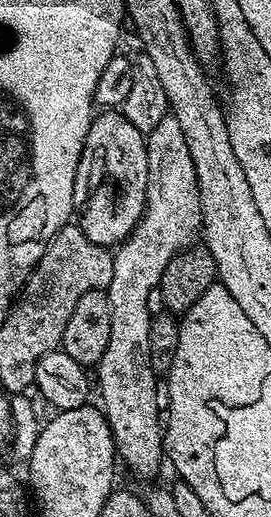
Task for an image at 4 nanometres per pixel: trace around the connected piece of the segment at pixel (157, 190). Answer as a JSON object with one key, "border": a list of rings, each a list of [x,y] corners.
{"border":[[[172,115],[161,119],[160,123],[157,123],[157,127],[153,129],[145,137],[146,147],[146,158],[148,160],[148,178],[146,179],[146,207],[143,209],[142,218],[135,225],[133,231],[127,236],[126,240],[120,244],[113,253],[113,279],[109,283],[106,295],[111,304],[111,326],[109,327],[109,347],[105,347],[105,355],[101,355],[99,364],[97,366],[97,372],[99,372],[99,385],[97,381],[97,393],[99,389],[99,397],[101,402],[101,408],[103,414],[107,417],[107,422],[111,428],[111,434],[115,440],[115,452],[118,460],[123,461],[136,473],[139,477],[155,477],[159,473],[159,468],[165,465],[165,446],[163,444],[163,434],[165,432],[164,422],[161,420],[161,389],[155,386],[157,381],[157,374],[153,371],[153,367],[149,363],[149,327],[151,326],[151,318],[153,316],[153,309],[150,309],[147,304],[151,301],[151,293],[156,292],[161,275],[165,271],[165,267],[169,267],[169,263],[175,258],[176,254],[184,251],[184,249],[190,248],[196,241],[195,237],[198,238],[202,228],[202,215],[200,209],[200,193],[197,187],[196,181],[196,168],[193,167],[192,156],[189,154],[188,143],[185,141],[184,132],[181,131],[181,125],[177,123],[176,119]]]}

